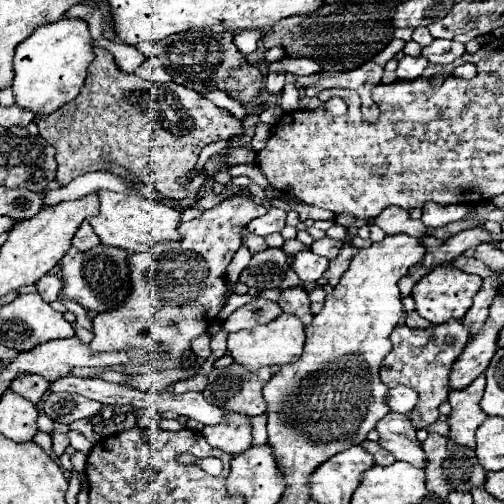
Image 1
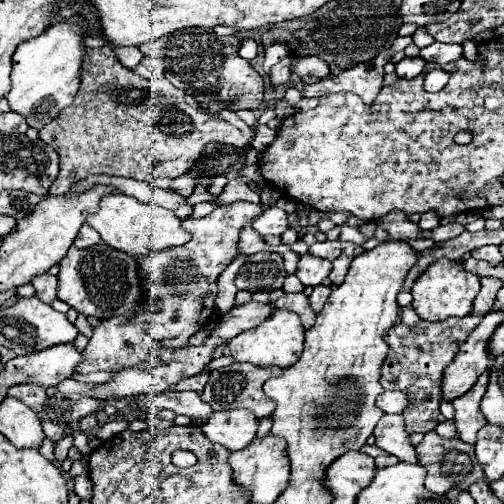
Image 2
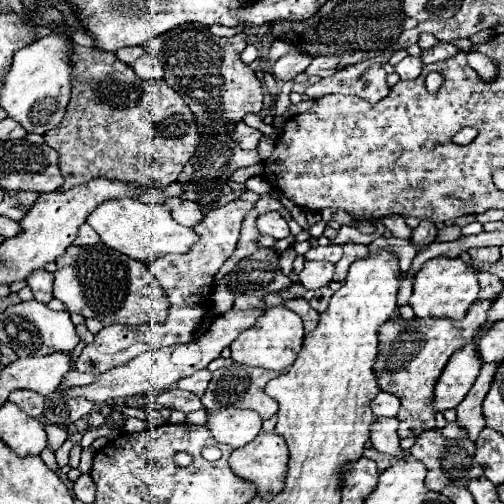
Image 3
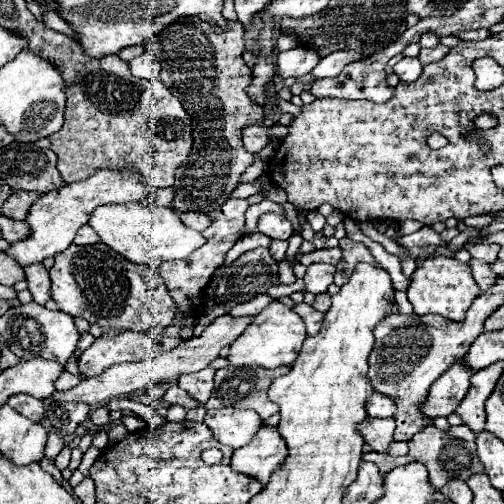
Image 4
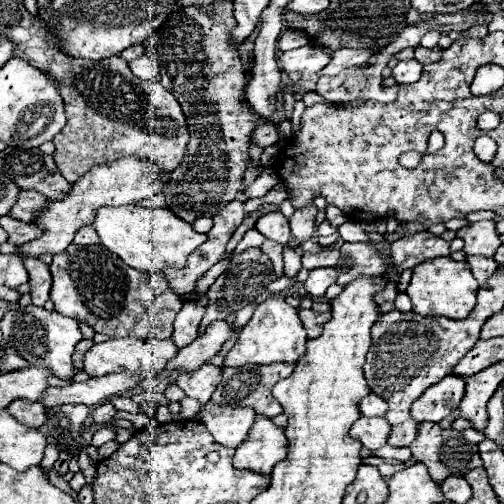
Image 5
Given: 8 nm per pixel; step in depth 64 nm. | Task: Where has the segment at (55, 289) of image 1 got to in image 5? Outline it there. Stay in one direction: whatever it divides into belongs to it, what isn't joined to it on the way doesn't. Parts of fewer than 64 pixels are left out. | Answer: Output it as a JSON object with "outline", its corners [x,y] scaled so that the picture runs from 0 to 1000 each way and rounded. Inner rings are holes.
{"outline":[[[48,512],[48,528],[56,536],[56,563],[60,563],[60,587],[63,587],[63,603],[71,607],[87,607],[91,595],[99,591],[99,567],[103,567],[103,548],[95,528],[75,516],[75,512]]]}

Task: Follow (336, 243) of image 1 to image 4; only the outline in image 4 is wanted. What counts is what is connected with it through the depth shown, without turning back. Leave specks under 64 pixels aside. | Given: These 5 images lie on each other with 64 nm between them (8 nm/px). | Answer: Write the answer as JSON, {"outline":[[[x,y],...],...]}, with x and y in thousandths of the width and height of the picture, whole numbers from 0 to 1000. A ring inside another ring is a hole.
{"outline":[[[667,488],[667,492],[635,492],[635,496],[623,496],[623,500],[611,500],[611,504],[603,504],[603,508],[595,512],[595,520],[599,520],[603,528],[623,524],[623,520],[667,524],[675,512],[679,512],[679,500],[675,500],[675,492]]]}

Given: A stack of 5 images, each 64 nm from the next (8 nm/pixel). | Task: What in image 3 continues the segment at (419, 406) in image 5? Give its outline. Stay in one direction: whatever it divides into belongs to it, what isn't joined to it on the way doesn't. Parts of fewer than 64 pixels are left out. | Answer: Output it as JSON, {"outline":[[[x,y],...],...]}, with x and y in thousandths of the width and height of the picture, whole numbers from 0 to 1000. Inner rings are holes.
{"outline":[[[964,639],[944,659],[944,667],[921,690],[913,690],[913,698],[905,698],[905,706],[897,706],[897,714],[889,714],[889,722],[861,770],[861,782],[865,782],[861,813],[865,817],[877,817],[885,810],[905,810],[921,794],[929,774],[940,766],[944,746],[952,742],[952,734],[960,726],[944,683],[948,683],[952,667],[972,651],[976,651],[976,643]]]}

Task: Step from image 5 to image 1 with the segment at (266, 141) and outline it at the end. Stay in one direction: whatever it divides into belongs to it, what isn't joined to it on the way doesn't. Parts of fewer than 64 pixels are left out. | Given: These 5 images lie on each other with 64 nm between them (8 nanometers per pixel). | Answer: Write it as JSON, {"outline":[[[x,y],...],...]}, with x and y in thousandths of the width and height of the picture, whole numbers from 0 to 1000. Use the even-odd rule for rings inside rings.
{"outline":[[[190,95],[190,119],[183,123],[171,163],[151,190],[151,198],[127,206],[111,222],[87,230],[87,238],[75,238],[75,258],[79,270],[111,294],[111,321],[115,321],[115,345],[111,357],[119,365],[135,365],[147,353],[187,341],[187,337],[206,337],[206,321],[222,317],[246,329],[254,341],[278,349],[290,365],[306,369],[321,389],[361,397],[389,389],[389,377],[401,365],[373,365],[357,369],[349,365],[349,353],[377,341],[389,321],[397,298],[429,278],[456,278],[480,266],[480,242],[464,234],[456,222],[425,210],[417,198],[401,194],[389,179],[353,171],[345,163],[337,167],[302,167],[270,147],[246,147],[230,131],[222,107],[214,99]]]}

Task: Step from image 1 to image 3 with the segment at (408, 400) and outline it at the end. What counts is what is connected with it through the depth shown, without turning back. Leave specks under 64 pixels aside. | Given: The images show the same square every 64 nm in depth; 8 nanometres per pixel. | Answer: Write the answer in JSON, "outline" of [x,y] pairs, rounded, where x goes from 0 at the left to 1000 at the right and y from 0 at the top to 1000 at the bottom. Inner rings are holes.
{"outline":[[[754,778],[738,794],[738,817],[746,825],[786,825],[794,817],[794,790],[778,786],[774,778]]]}

